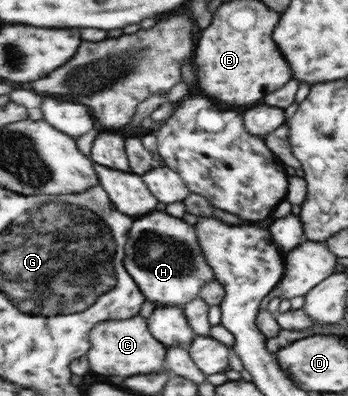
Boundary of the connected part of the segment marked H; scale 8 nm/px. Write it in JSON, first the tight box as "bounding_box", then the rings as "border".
{"bounding_box":[125,211,216,307],"border":[[[165,211],[149,213],[133,223],[126,246],[125,268],[138,283],[146,300],[155,307],[183,307],[201,297],[201,290],[207,282],[216,280],[195,228],[196,225],[187,224]]]}

